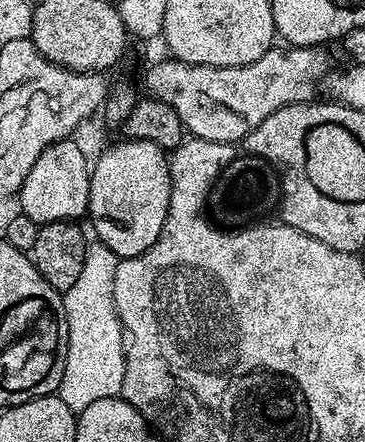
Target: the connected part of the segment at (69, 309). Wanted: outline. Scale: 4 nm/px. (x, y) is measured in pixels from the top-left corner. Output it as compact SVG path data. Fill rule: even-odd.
M97 241L91 242L86 248L84 270L72 289L62 295L68 337L64 377L56 393L75 413L88 409L92 401L104 401L104 397L117 399L122 393L126 354L114 304L114 278L119 262L112 249Z

